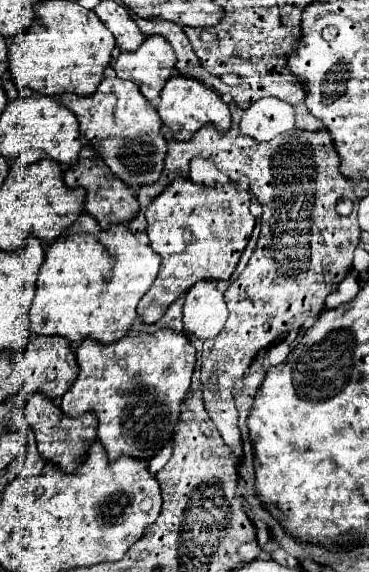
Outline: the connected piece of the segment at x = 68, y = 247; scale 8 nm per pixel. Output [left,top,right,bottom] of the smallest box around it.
[31,214,161,344]

